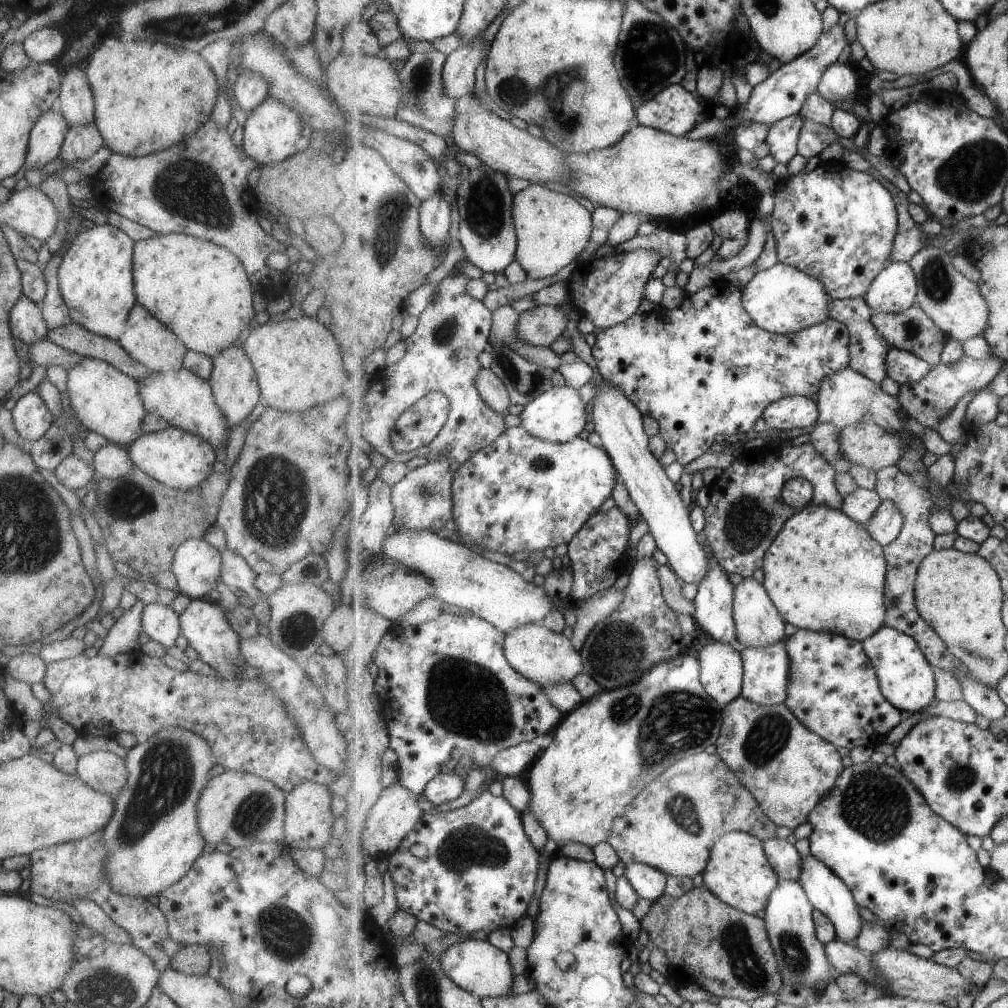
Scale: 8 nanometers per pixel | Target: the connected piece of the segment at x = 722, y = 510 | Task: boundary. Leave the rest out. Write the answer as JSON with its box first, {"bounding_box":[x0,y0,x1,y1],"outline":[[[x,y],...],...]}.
{"bounding_box":[703,442,844,578],"outline":[[[813,442],[743,450],[734,455],[733,464],[710,488],[711,503],[704,508],[707,525],[703,532],[713,550],[711,554],[724,570],[748,578],[759,568],[764,569],[767,550],[797,512],[783,499],[783,488],[789,480],[805,478],[813,484],[812,505],[840,510],[844,497],[836,486],[836,469],[819,453]]]}

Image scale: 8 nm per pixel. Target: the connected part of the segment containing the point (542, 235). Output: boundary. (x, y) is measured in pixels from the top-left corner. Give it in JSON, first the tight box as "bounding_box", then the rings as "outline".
{"bounding_box":[514,184,594,280],"outline":[[[530,184],[518,192],[514,198],[514,218],[518,231],[516,262],[526,272],[528,280],[540,280],[555,276],[561,268],[569,266],[573,261],[578,262],[583,250],[590,245],[594,233],[593,213],[591,214],[577,198],[569,196],[564,190],[558,188]]]}

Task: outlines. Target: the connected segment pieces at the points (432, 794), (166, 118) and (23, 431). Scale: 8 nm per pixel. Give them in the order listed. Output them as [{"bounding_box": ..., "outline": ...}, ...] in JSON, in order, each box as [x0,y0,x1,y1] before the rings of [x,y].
[{"bounding_box":[423,772,467,806],"outline":[[[445,772],[435,776],[423,795],[436,806],[459,799],[467,791],[465,776],[457,772]]]},{"bounding_box":[84,37,218,157],"outline":[[[103,37],[101,44],[91,52],[84,72],[94,101],[93,123],[103,140],[103,146],[111,150],[112,153],[126,155],[127,157],[141,157],[147,154],[154,154],[155,152],[169,148],[171,144],[181,142],[183,138],[187,138],[189,134],[193,134],[203,124],[205,118],[210,117],[213,106],[215,106],[215,98],[217,98],[218,86],[216,78],[211,71],[210,65],[198,53],[161,43],[139,42],[139,40],[124,41],[121,38]]]},{"bounding_box":[11,391,52,443],"outline":[[[36,391],[21,396],[11,415],[15,431],[25,442],[32,443],[52,426],[52,415]]]}]

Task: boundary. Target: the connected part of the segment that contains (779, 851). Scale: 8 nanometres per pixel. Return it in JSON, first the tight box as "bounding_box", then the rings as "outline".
{"bounding_box":[764,837,802,881],"outline":[[[777,837],[765,841],[764,844],[776,874],[784,880],[799,881],[802,874],[802,855],[796,846]]]}

